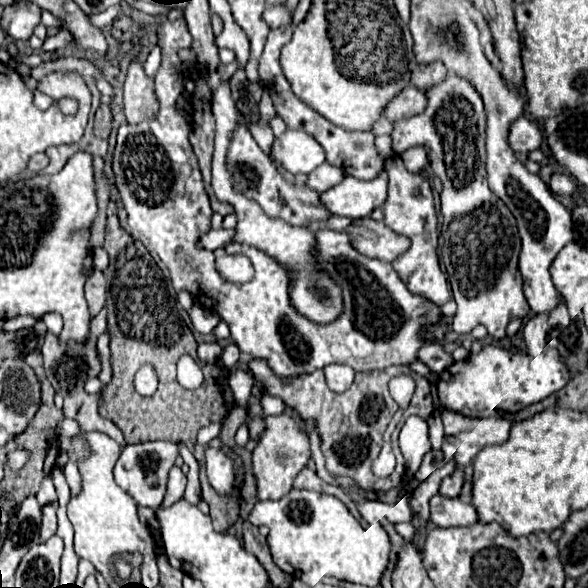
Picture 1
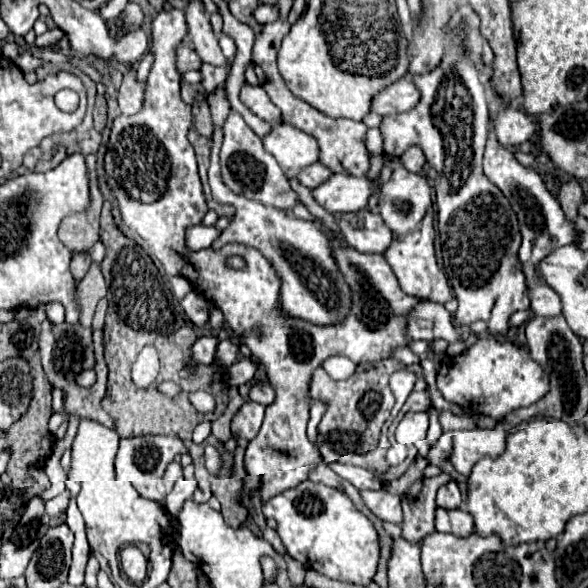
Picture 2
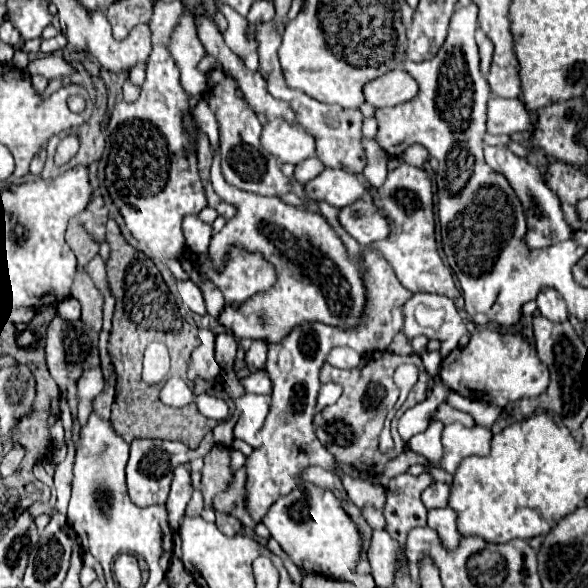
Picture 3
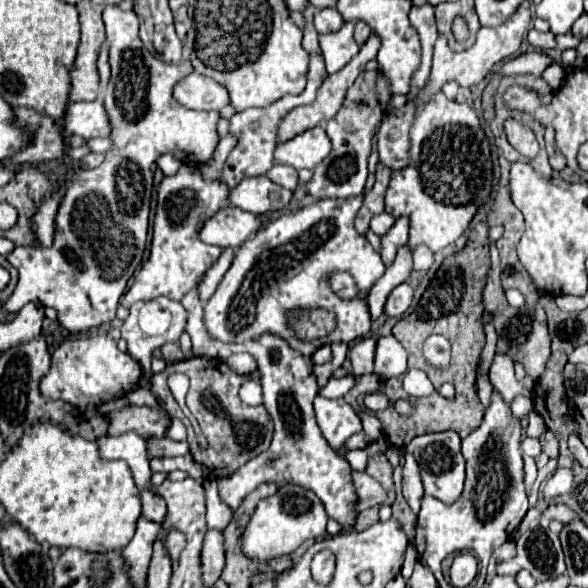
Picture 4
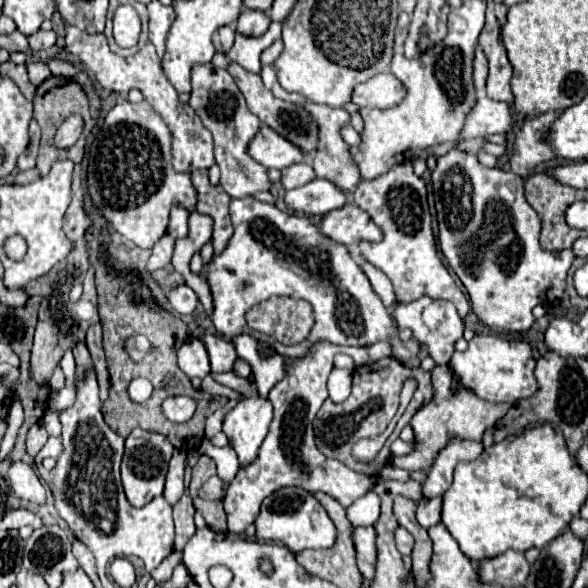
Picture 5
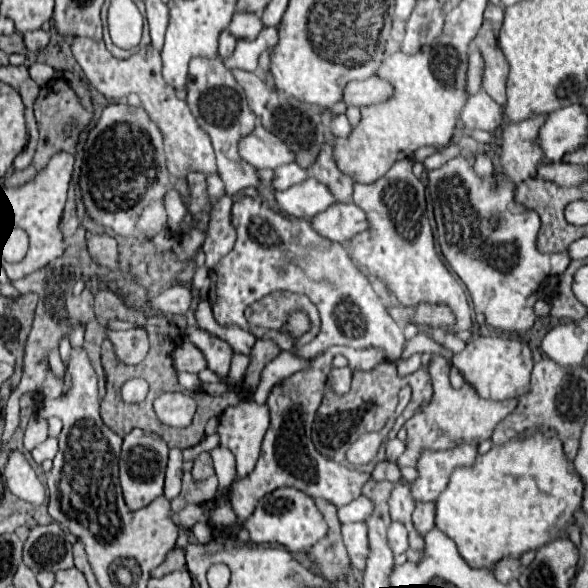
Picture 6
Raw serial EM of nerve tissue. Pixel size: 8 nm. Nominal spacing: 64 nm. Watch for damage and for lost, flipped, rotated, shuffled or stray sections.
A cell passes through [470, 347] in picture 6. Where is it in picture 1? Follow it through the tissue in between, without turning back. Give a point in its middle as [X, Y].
[495, 386]

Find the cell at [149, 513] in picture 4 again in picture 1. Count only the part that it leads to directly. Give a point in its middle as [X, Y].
[450, 488]

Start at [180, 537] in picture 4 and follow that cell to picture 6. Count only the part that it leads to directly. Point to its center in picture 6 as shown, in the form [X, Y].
[397, 532]

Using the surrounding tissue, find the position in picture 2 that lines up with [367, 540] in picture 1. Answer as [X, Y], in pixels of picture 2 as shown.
[368, 545]

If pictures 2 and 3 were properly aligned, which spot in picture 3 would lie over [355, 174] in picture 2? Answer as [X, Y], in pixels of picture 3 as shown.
[359, 167]

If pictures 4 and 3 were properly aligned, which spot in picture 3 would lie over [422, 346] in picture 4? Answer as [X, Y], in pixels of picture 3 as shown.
[168, 352]

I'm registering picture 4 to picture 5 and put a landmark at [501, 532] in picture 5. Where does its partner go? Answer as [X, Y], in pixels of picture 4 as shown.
[86, 532]

